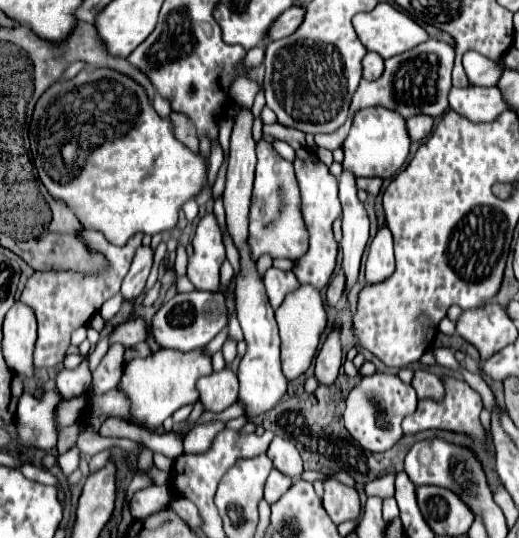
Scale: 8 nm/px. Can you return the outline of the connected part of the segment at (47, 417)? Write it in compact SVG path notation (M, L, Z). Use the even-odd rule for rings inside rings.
M45 391L41 399L23 393L17 403L17 439L37 449L51 449L57 443L53 409L63 397Z

